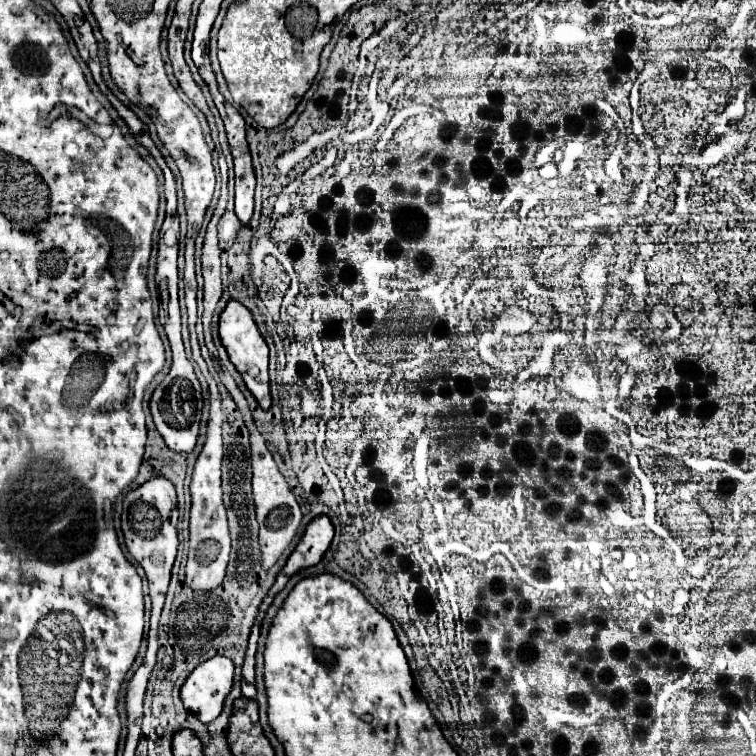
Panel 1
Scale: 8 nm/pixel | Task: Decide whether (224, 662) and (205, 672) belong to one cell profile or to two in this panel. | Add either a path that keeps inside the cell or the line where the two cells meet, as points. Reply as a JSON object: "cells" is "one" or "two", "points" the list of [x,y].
{"cells":"one","points":[[215,668]]}

